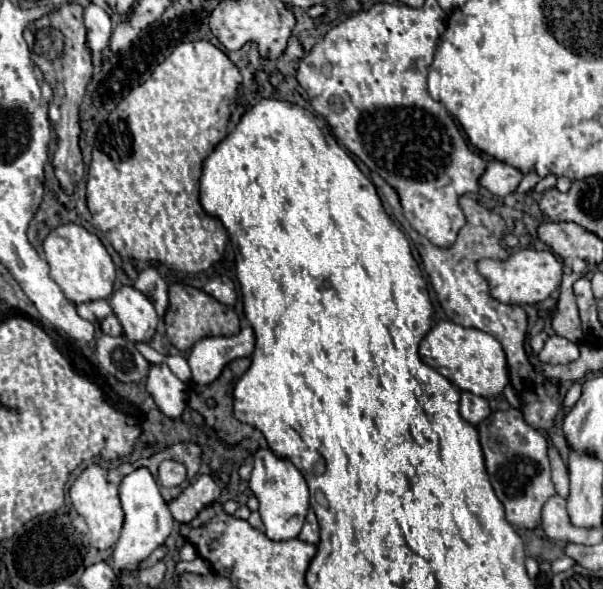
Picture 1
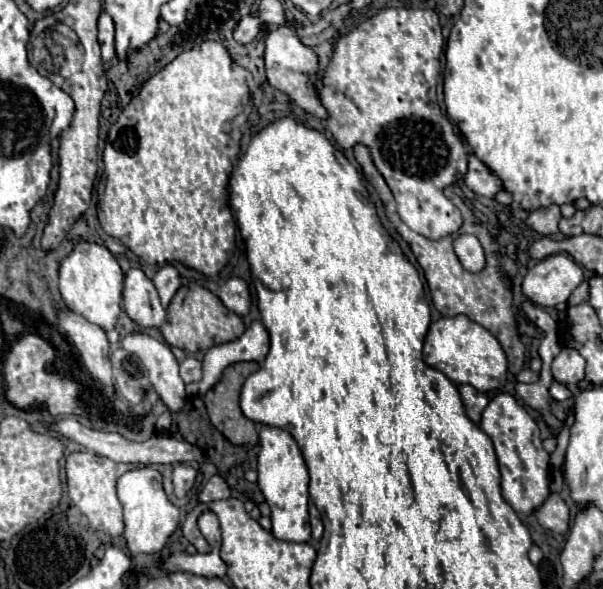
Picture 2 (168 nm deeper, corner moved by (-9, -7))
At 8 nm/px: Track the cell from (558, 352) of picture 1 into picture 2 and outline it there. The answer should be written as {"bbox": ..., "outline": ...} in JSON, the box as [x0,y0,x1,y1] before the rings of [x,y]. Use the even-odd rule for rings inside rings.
{"bbox":[552,347,586,385],"outline":[[[564,347],[552,361],[554,381],[562,385],[580,383],[584,379],[584,369],[586,369],[586,359],[578,351],[572,351],[570,347]]]}

